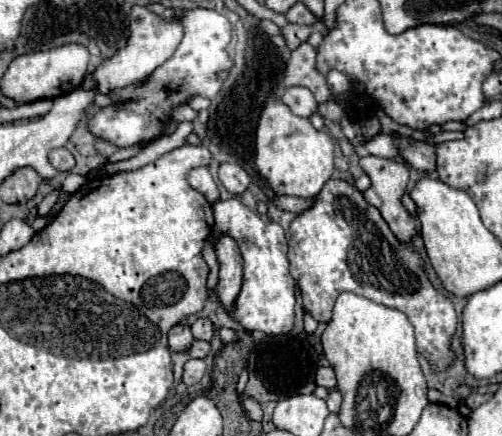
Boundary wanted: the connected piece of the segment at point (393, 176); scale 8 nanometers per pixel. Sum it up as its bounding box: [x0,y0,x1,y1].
[359,156,419,244]

